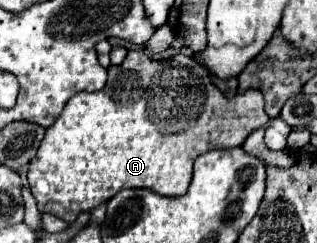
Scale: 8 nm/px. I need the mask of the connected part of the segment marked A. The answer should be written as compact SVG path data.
M130 52L124 62L120 66L110 66L108 68L108 82L102 90L98 92L80 92L80 94L74 94L68 104L64 106L62 114L56 118L56 122L46 128L46 136L36 152L36 156L30 160L30 170L28 170L28 184L30 184L30 190L36 198L36 204L38 204L38 210L40 212L50 212L58 218L62 218L64 222L74 222L76 216L80 212L88 212L92 208L96 208L98 204L110 200L112 196L116 196L120 190L124 188L148 188L148 190L154 190L158 194L164 194L164 196L180 196L188 190L188 184L192 180L192 162L212 150L212 148L234 148L234 146L242 146L242 142L248 138L250 132L258 130L260 126L264 126L268 122L268 114L264 112L264 96L260 94L260 90L246 90L234 98L226 98L210 80L206 68L202 64L198 64L192 56L184 56L184 54L174 54L172 58L168 60L152 60L148 54L144 52Z

